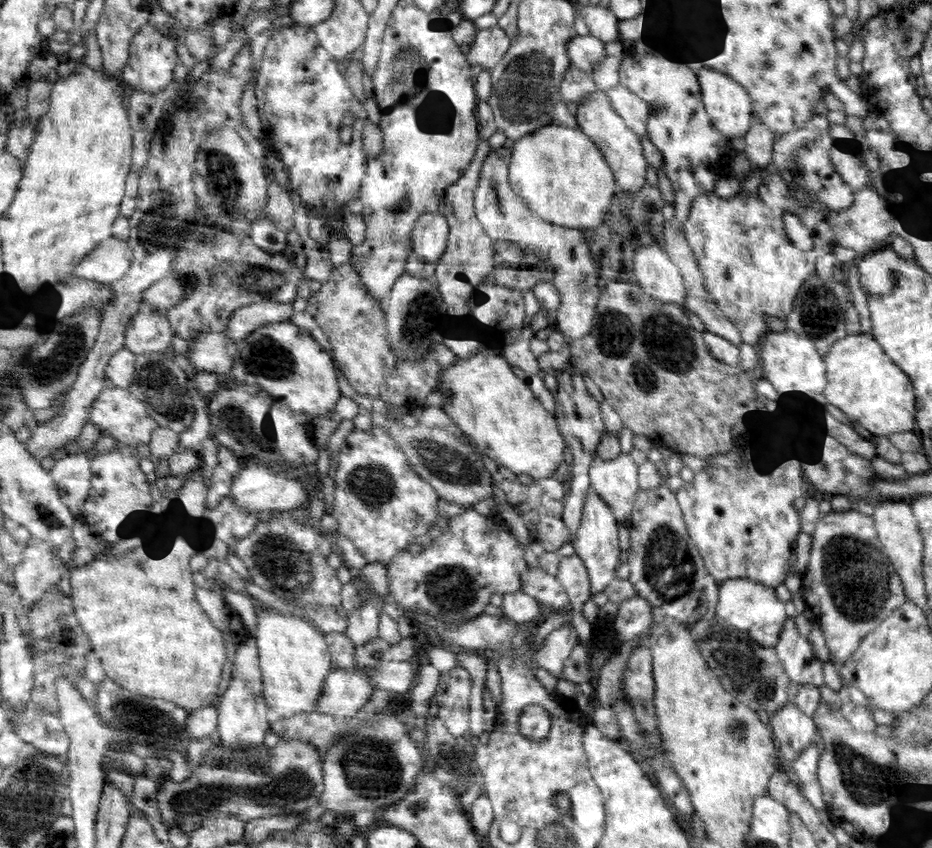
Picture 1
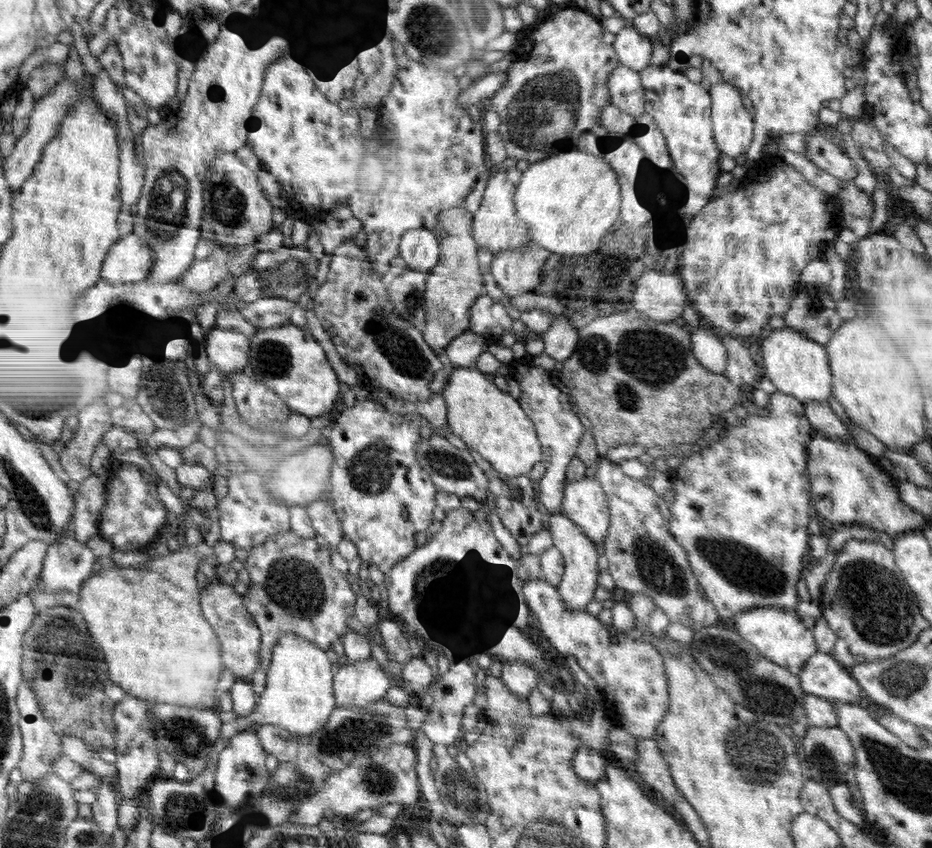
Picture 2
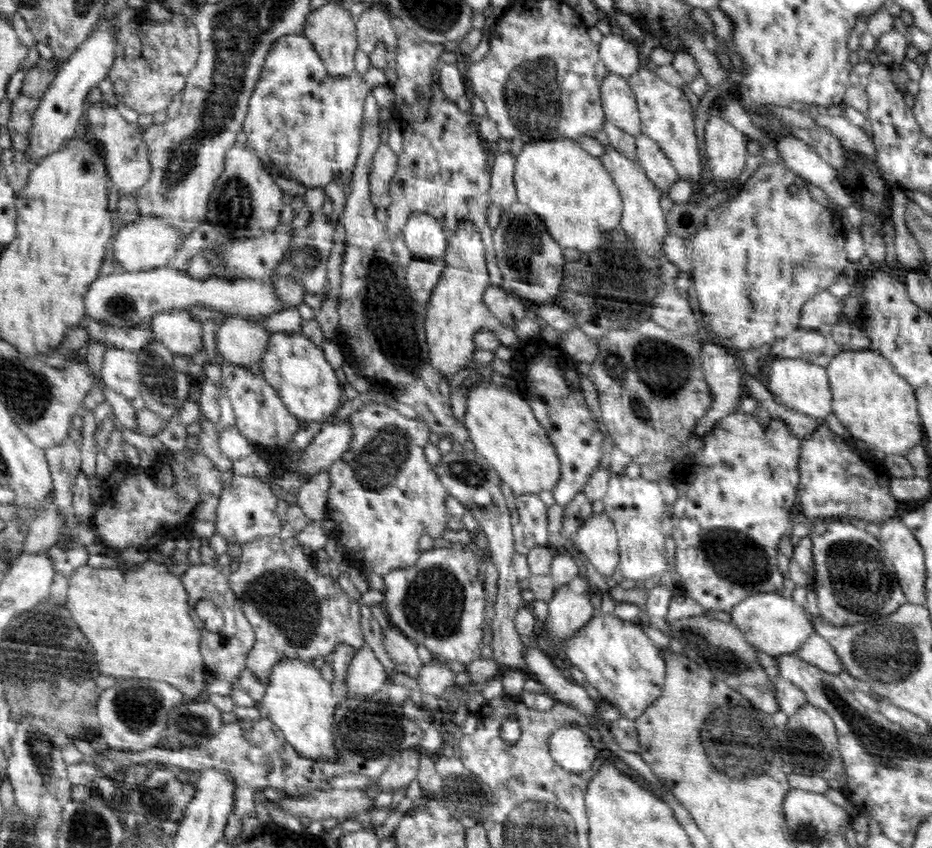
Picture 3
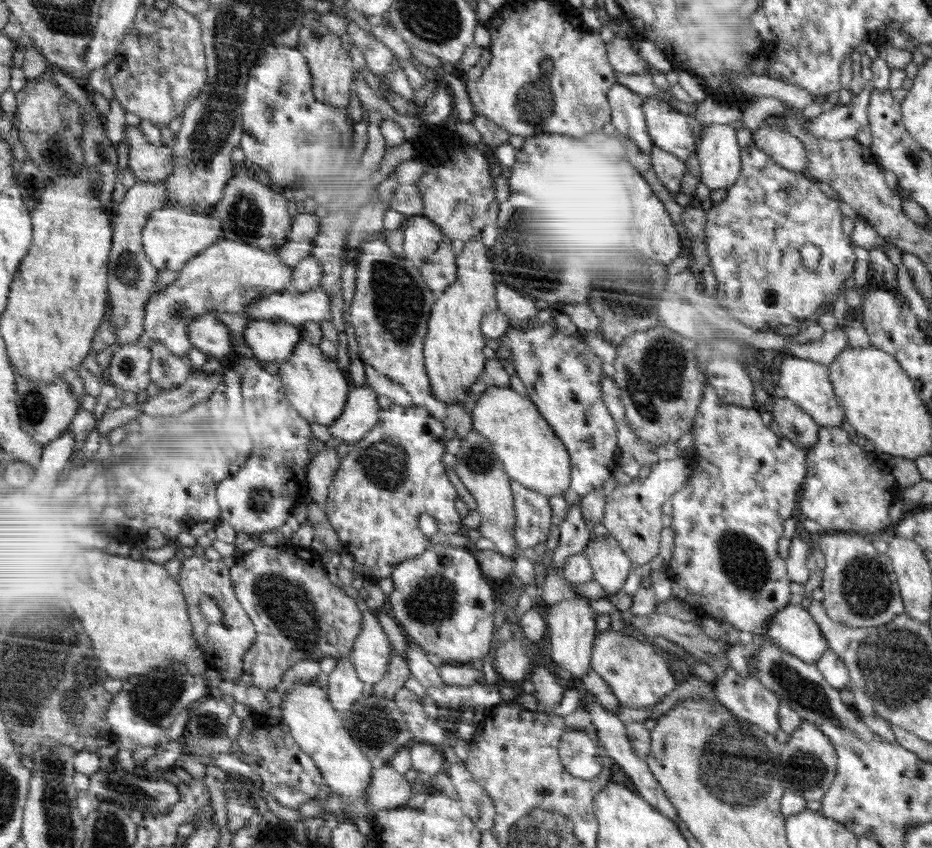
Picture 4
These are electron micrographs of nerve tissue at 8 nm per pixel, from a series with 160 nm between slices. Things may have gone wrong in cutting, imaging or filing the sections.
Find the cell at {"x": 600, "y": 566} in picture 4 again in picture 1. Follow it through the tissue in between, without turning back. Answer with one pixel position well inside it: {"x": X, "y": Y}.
{"x": 617, "y": 483}

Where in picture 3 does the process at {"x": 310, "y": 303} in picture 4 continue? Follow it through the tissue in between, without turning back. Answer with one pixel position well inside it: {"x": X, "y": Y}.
{"x": 125, "y": 299}

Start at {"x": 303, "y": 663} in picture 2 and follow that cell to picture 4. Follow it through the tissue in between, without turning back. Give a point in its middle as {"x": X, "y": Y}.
{"x": 315, "y": 724}

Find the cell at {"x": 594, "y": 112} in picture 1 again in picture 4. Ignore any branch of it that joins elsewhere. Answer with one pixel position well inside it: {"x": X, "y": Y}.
{"x": 653, "y": 232}

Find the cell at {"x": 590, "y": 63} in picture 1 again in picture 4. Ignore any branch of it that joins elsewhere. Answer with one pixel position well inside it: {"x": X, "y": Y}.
{"x": 627, "y": 117}

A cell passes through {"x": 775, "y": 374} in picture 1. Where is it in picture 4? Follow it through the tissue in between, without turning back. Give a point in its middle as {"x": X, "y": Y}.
{"x": 807, "y": 383}

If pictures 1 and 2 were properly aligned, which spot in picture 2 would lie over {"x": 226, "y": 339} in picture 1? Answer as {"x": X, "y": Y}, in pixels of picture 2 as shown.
{"x": 225, "y": 338}

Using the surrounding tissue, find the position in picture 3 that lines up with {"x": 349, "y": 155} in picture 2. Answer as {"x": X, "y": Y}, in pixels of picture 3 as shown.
{"x": 354, "y": 124}

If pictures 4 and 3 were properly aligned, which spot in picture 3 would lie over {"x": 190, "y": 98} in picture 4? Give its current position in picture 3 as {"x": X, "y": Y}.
{"x": 190, "y": 93}

